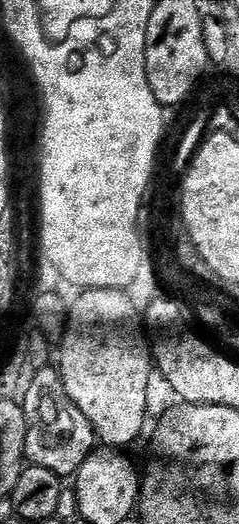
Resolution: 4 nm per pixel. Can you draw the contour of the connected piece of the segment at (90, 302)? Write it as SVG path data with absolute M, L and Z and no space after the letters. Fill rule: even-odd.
M125 289L82 290L81 295L67 311L65 333L60 340L61 380L75 405L91 421L98 440L109 449L125 449L141 435L145 418L149 415L149 382L155 379L155 363L151 358L151 347L143 330L143 319L139 307L133 304L130 292Z

